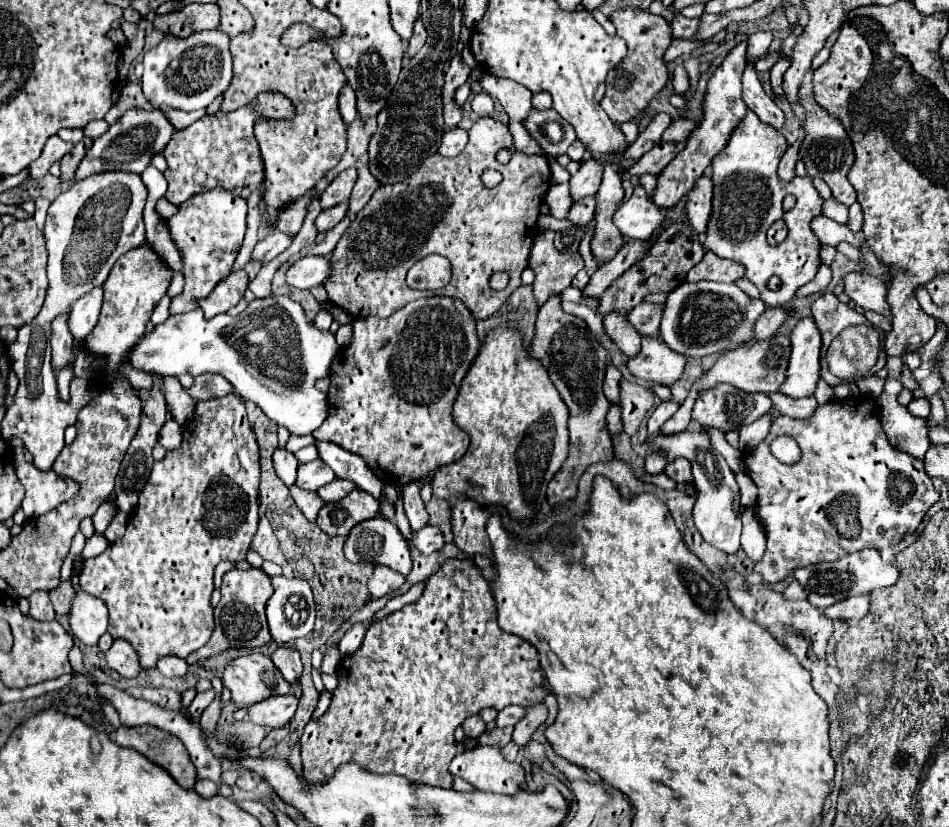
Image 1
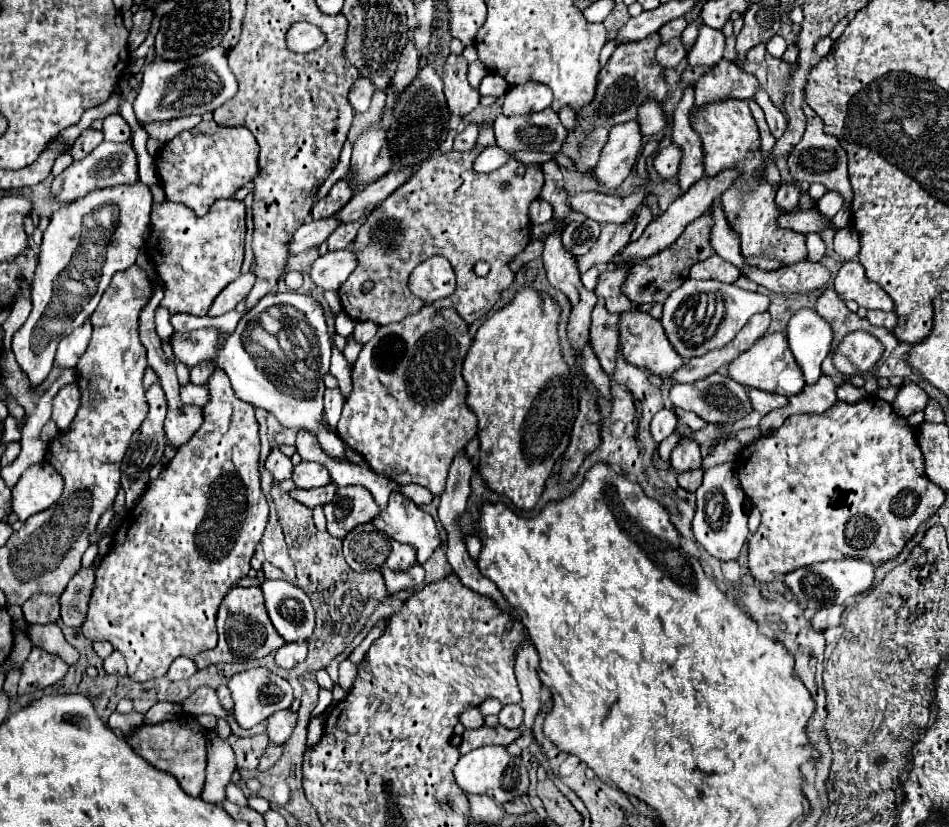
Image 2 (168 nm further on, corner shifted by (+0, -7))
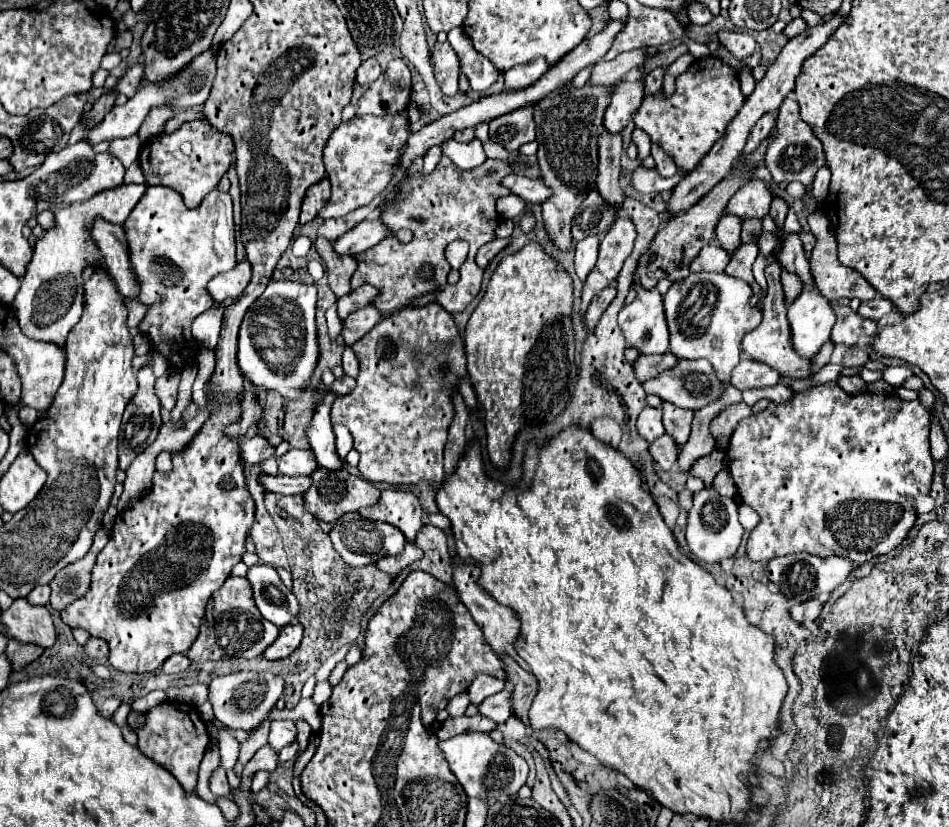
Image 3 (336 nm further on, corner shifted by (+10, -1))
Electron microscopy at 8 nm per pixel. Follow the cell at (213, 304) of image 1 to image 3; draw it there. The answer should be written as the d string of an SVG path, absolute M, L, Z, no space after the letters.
M242 260L226 274L216 274L216 278L210 280L208 284L208 292L216 302L224 302L226 298L236 300L238 294L242 294L242 290L248 286L248 282L250 282L250 262Z

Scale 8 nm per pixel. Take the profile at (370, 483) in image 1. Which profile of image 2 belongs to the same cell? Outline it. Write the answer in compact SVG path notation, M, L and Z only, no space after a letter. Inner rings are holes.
M296 292L264 296L256 304L256 308L248 310L240 318L236 330L230 336L226 336L224 342L220 342L218 328L200 328L188 334L172 334L170 342L172 342L172 350L176 352L176 362L188 368L198 366L200 362L212 362L218 370L226 372L240 400L252 404L254 408L262 408L274 414L284 428L312 432L318 438L318 444L324 450L324 454L330 456L332 460L348 460L344 442L336 436L336 432L330 428L330 424L324 418L322 378L328 374L332 342L326 330L322 306L312 296L304 296ZM262 312L268 312L278 322L282 322L284 332L290 342L290 352L286 358L280 358L280 354L258 356L258 348L256 350L252 348L250 334L254 326L258 326Z

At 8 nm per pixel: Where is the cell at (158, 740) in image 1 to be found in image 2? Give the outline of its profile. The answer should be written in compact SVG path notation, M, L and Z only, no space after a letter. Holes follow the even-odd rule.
M182 718L174 722L142 724L138 730L126 736L126 742L132 750L138 752L138 756L142 756L154 768L172 774L188 796L200 796L204 788L206 770L206 730L196 720ZM192 726L198 726L198 730L194 730Z

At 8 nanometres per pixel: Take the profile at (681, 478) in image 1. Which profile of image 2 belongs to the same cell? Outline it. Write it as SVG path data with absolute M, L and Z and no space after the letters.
M682 440L682 442L674 448L674 452L672 452L672 456L670 456L670 466L672 466L678 474L702 468L700 462L702 462L700 448L698 448L698 444L692 442L692 440Z

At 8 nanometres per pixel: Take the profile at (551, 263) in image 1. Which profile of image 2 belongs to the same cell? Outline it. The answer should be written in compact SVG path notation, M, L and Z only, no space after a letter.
M630 222L630 224L604 224L600 238L590 248L590 252L576 258L578 272L584 274L592 266L602 266L602 264L606 266L630 242L630 234L634 230L632 224L636 224L636 222Z

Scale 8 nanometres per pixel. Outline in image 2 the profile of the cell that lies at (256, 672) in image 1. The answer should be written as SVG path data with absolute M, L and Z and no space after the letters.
M250 668L250 670L244 670L240 674L234 674L230 680L228 680L228 688L232 692L232 700L234 700L234 710L236 710L236 722L242 726L242 728L252 728L260 722L264 722L272 712L278 712L278 710L286 710L290 708L294 696L292 696L292 686L278 674L270 672L268 668Z

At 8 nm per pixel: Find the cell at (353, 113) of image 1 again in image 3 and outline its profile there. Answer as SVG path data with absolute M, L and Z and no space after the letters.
M370 58L370 60L362 62L362 66L358 68L356 84L372 84L380 74L382 74L382 68L380 68L378 60L376 58Z

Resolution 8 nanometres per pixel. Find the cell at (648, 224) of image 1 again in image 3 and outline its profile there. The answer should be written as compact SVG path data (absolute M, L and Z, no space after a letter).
M508 174L502 180L502 186L506 186L512 194L520 196L522 200L534 204L542 204L550 196L550 190L542 184L542 180L530 180L520 174Z

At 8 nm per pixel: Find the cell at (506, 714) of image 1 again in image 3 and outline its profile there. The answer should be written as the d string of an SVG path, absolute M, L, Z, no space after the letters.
M502 690L498 694L492 694L490 698L486 698L486 702L478 704L478 712L496 724L504 724L512 716L510 692Z

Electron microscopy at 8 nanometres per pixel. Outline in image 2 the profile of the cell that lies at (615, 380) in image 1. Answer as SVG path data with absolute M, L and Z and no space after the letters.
M598 298L594 310L592 310L592 350L596 358L600 360L602 370L612 376L618 356L618 330L616 330L618 316L608 314L604 308L604 300Z

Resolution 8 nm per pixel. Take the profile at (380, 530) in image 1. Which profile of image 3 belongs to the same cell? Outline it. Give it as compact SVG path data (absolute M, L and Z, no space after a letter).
M350 512L350 514L344 514L342 518L338 518L332 532L330 532L330 538L332 538L332 544L338 550L338 554L350 566L368 566L368 564L378 562L384 556L400 554L404 550L404 544L406 544L404 534L396 526L362 518L358 512Z

